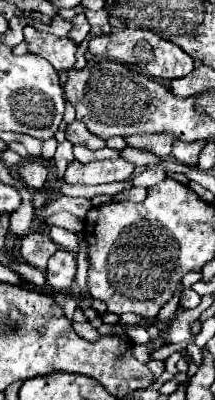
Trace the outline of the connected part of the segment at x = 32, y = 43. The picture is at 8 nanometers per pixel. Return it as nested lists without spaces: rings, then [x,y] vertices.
[[[31,25],[25,27],[27,51],[47,59],[55,71],[65,71],[75,65],[77,45],[67,37],[55,37],[49,33],[39,33]]]

